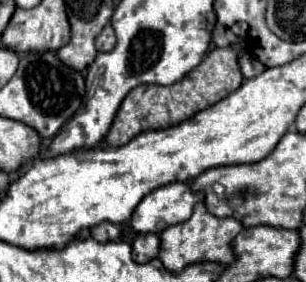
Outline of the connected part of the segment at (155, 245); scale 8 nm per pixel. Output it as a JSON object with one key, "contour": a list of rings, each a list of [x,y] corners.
{"contour":[[[139,234],[133,242],[133,260],[143,264],[157,256],[159,252],[159,236],[157,234]]]}

